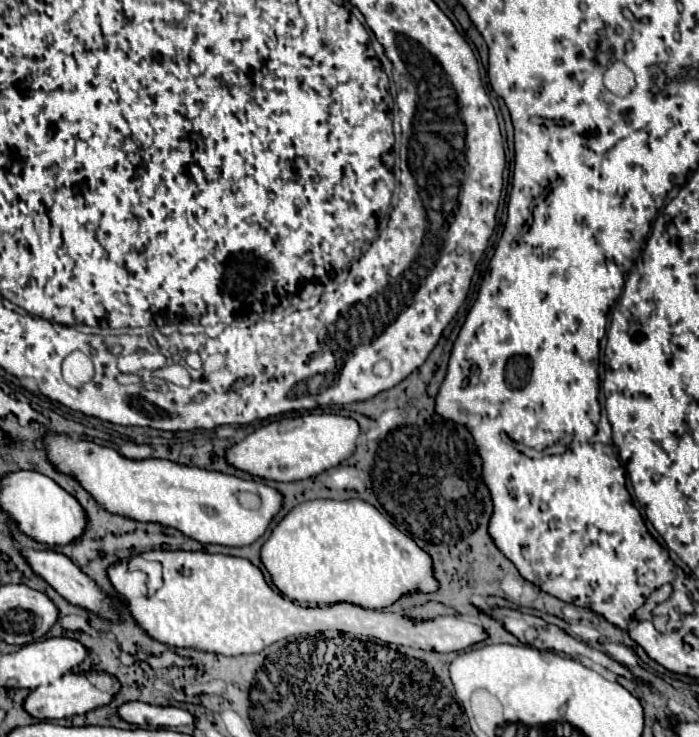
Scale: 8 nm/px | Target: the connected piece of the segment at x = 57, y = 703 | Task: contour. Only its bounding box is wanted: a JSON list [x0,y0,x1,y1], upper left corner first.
[24,671,120,721]

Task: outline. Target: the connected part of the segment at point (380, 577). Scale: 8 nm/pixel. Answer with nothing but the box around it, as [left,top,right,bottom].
[262,499,438,609]

